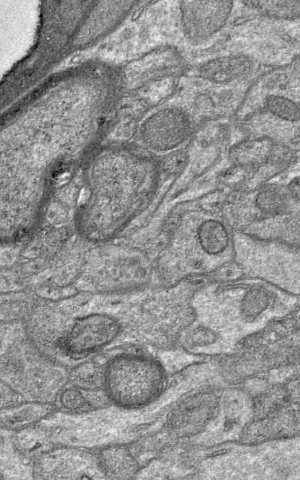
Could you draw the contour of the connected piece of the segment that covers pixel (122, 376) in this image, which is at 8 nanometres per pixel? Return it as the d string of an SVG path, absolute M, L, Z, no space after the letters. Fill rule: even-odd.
M119 360L111 368L109 384L114 396L127 403L145 399L157 386L159 373L148 362Z

